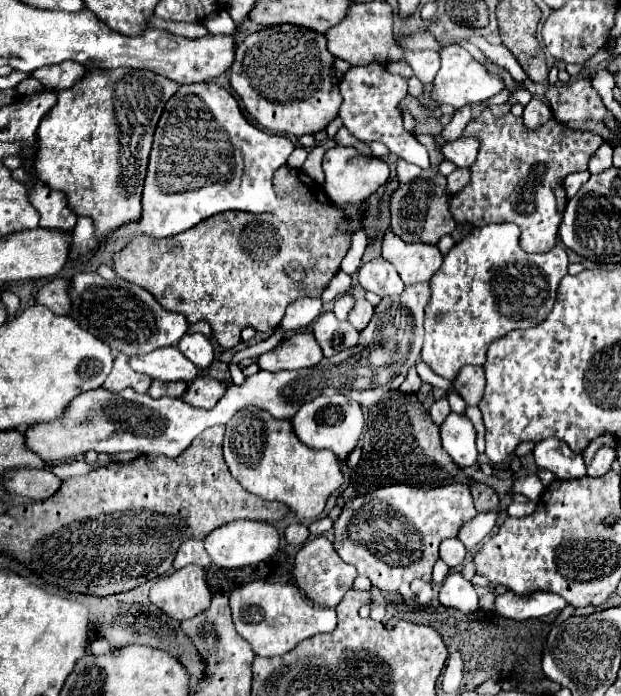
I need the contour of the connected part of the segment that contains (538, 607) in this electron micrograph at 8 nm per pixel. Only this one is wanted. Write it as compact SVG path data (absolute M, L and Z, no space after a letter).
M505 592L495 596L493 612L511 620L529 620L561 612L565 606L567 602L561 596L549 592L533 592L533 594Z

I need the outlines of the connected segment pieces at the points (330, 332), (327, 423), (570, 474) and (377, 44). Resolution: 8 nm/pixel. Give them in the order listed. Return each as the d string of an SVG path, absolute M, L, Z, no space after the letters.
M329 310L319 314L311 328L313 328L313 334L327 358L341 350L353 348L359 340L359 332L349 322L337 320L335 314Z
M333 394L333 396L319 396L307 402L305 406L301 406L301 410L291 418L291 424L297 438L305 446L315 450L321 450L321 448L333 450L339 460L345 460L347 454L357 446L365 420L363 420L361 406L355 400L347 398L345 394Z
M545 438L535 444L533 458L539 468L553 472L561 480L575 480L587 475L581 454L573 454L565 442L557 438Z
M351 2L347 16L339 24L331 26L325 36L329 52L351 66L363 66L373 60L391 62L405 54L405 50L393 40L393 8L387 2Z

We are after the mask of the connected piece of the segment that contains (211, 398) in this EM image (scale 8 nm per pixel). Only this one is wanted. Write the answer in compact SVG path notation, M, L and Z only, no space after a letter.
M201 376L201 378L197 378L197 382L193 382L193 386L187 388L187 392L183 394L183 400L189 402L191 406L209 410L221 400L225 390L227 390L227 386L221 380Z

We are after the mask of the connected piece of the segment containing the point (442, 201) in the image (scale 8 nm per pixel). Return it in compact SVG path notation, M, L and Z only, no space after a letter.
M421 134L419 142L429 148L431 166L423 170L415 180L399 186L391 194L391 230L405 242L437 244L439 238L445 234L451 234L457 228L457 224L449 210L451 194L447 192L447 176L439 174L439 164L443 162L443 154L437 148L437 142L431 134Z

